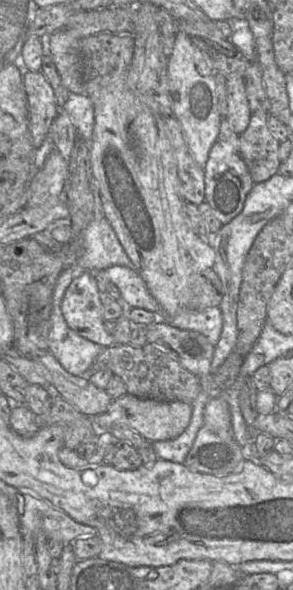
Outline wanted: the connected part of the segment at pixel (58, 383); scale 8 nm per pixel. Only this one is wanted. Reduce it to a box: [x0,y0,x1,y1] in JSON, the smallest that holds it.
[33,352,113,417]

